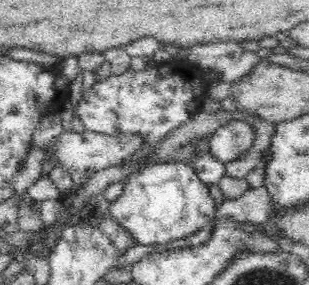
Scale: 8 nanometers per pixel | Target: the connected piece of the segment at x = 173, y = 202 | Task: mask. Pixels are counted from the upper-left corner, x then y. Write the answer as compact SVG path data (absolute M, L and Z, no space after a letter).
M191 164L148 165L124 183L122 195L112 202L109 217L127 231L137 245L151 246L182 239L210 225L216 200Z

